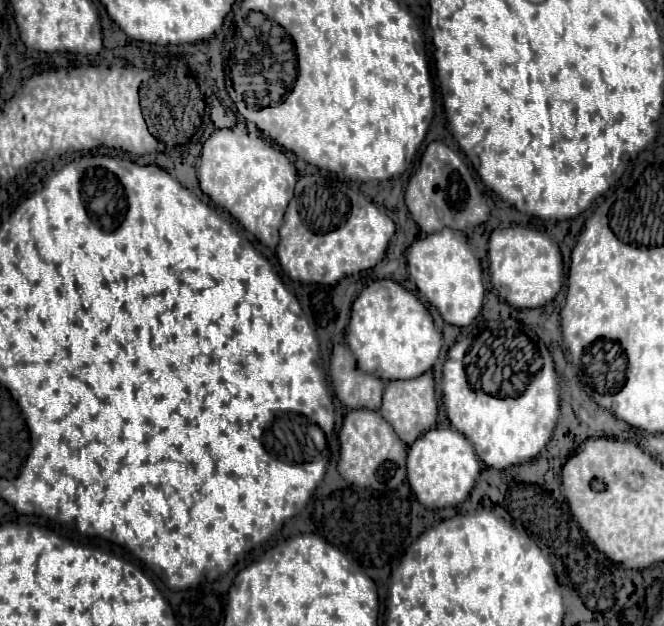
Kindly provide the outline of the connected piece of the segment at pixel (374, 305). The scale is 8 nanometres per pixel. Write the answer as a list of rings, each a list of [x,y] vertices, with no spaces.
[[[391,279],[375,281],[361,291],[353,303],[345,339],[357,359],[357,367],[385,383],[415,379],[431,371],[443,347],[443,335],[435,329],[431,313],[411,291]]]

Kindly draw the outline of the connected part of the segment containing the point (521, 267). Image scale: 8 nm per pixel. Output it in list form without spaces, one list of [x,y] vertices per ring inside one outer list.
[[[513,225],[495,229],[489,237],[489,275],[499,297],[517,309],[545,307],[563,285],[563,259],[559,247],[541,231]]]

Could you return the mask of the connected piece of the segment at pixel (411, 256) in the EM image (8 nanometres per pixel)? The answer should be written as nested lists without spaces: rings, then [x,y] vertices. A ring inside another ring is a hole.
[[[443,229],[441,233],[433,233],[413,241],[407,251],[407,267],[419,293],[433,307],[437,307],[445,323],[455,327],[467,327],[477,319],[485,299],[481,265],[461,233],[453,229]]]

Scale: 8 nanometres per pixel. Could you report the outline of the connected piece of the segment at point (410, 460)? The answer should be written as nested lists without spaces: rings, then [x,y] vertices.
[[[437,427],[427,431],[409,447],[409,455],[407,455],[409,485],[417,501],[427,509],[443,509],[443,507],[455,507],[463,503],[473,491],[481,469],[483,465],[475,455],[471,443],[453,429]]]

